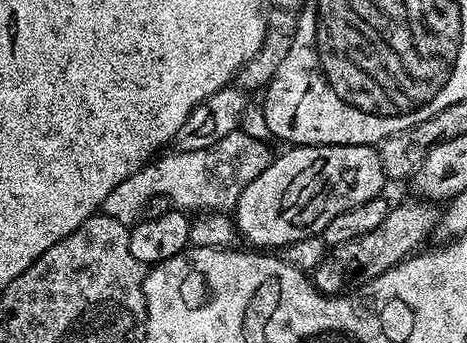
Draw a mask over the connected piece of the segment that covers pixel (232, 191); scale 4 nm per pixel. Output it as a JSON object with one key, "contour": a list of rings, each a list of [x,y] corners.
{"contour":[[[236,131],[225,135],[225,139],[217,139],[204,149],[185,151],[179,149],[164,152],[147,162],[146,165],[129,175],[109,195],[105,195],[101,209],[106,216],[117,219],[122,225],[132,226],[140,220],[142,208],[154,196],[165,196],[172,206],[184,211],[231,211],[237,199],[265,167],[273,160],[273,152],[263,141],[258,141],[251,133]]]}

